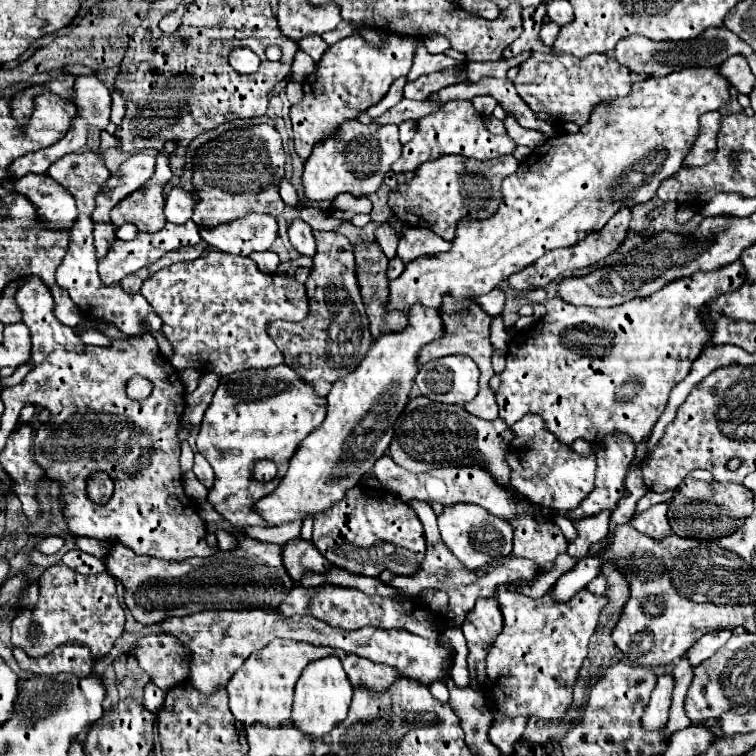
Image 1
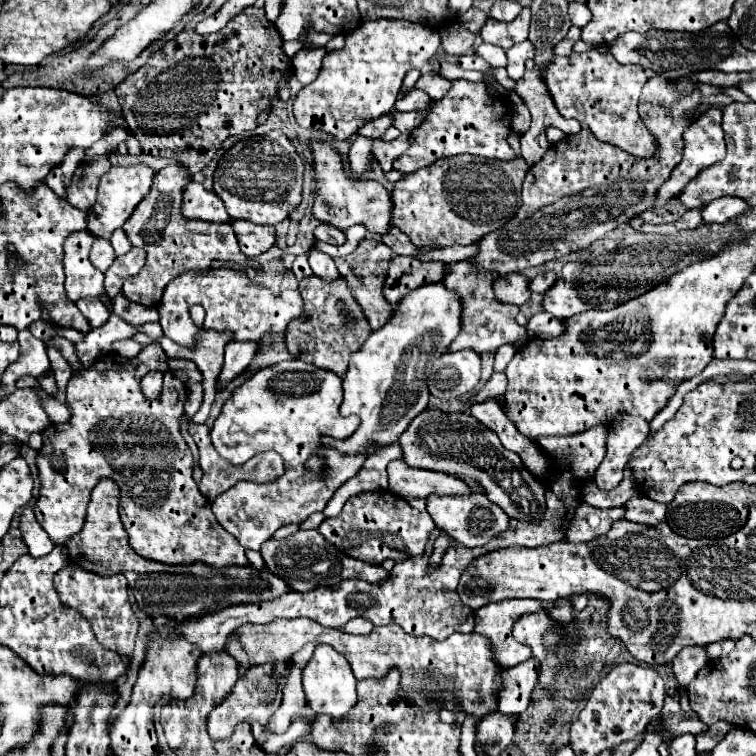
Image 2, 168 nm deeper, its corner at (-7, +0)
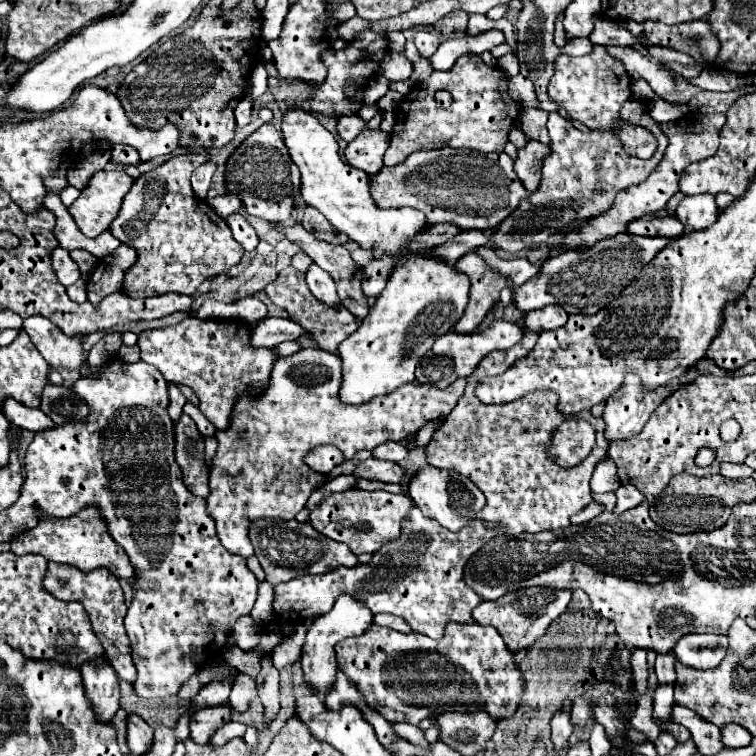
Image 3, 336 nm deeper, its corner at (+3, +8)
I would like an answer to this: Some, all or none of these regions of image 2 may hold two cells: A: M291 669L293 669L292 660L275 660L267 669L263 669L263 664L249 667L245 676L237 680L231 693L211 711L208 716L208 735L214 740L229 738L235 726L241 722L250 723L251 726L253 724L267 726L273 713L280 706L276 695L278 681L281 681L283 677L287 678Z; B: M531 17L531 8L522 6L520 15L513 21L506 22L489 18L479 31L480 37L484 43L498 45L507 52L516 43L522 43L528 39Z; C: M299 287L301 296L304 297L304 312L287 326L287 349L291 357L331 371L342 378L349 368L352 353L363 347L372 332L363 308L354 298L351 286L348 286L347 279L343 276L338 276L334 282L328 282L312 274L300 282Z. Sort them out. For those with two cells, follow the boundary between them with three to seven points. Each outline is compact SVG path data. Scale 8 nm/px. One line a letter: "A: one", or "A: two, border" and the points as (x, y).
A: one
B: one
C: one

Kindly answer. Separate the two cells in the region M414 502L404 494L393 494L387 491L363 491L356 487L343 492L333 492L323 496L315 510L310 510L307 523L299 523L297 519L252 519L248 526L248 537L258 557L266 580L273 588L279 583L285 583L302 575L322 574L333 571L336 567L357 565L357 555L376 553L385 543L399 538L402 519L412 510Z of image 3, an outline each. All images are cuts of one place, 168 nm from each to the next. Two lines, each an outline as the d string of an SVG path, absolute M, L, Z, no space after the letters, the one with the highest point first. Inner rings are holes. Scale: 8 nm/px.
M356 487L343 492L333 492L323 496L315 510L310 510L309 523L319 533L330 537L333 541L345 543L356 556L364 553L376 553L385 543L393 542L399 538L402 519L412 510L414 502L404 494L393 494L387 491L363 491Z
M252 519L248 526L248 537L258 557L266 580L273 588L302 575L322 574L333 571L336 567L355 567L357 557L347 544L333 541L319 533L309 522L299 523L297 519Z

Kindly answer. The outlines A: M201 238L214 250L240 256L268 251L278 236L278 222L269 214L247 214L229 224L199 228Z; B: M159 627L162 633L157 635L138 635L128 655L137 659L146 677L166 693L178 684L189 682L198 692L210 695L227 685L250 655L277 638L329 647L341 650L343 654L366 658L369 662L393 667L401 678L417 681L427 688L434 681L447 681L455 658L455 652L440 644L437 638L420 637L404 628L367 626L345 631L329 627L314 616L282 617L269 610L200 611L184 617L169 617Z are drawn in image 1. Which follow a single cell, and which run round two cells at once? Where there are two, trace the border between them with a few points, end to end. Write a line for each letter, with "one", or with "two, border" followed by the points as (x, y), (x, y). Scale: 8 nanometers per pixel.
A: one
B: two, border (162, 632), (168, 631), (178, 637), (190, 651), (187, 681)

